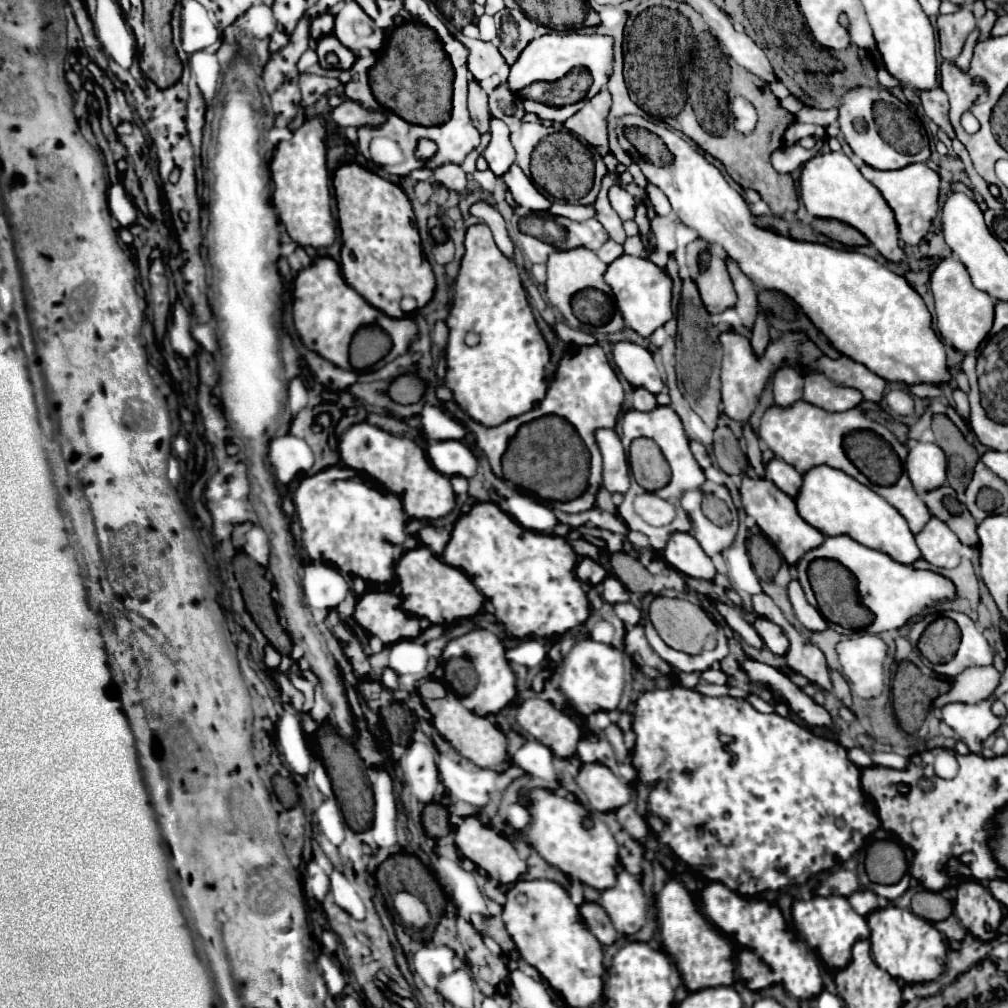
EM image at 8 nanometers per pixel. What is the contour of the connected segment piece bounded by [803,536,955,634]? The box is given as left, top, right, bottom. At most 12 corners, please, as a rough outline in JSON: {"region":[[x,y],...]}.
{"region":[[849,536],[803,560],[841,562],[875,614],[873,634],[899,630],[955,598],[949,578],[891,560]]}

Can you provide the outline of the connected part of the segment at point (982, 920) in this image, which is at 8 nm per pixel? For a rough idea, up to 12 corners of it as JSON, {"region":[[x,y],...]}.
{"region":[[967,880],[957,890],[955,914],[979,940],[997,938],[1003,906]]}

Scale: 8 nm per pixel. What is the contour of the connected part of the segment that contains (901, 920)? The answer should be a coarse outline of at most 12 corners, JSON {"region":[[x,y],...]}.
{"region":[[897,906],[867,914],[873,960],[919,984],[945,970],[931,922]]}

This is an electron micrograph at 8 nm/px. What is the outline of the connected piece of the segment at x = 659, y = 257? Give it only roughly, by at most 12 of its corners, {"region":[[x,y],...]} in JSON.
{"region":[[655,216],[657,250],[651,260],[663,268],[677,248],[675,222]]}

